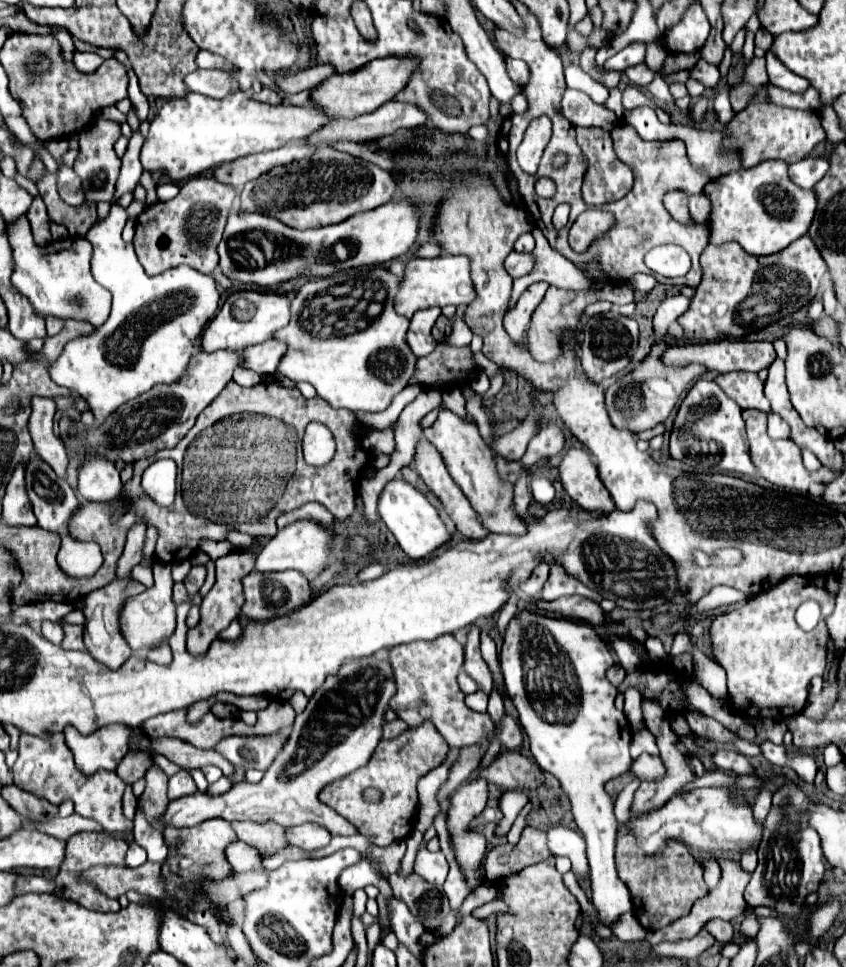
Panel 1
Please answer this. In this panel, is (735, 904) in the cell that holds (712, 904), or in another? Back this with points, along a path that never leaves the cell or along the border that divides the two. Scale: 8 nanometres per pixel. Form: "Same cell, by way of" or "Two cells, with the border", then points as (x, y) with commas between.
Same cell, by way of (724, 899)

